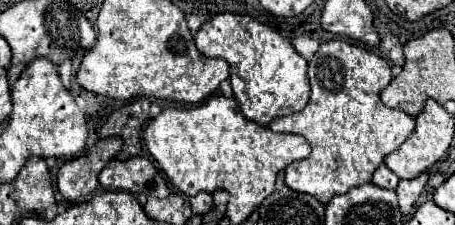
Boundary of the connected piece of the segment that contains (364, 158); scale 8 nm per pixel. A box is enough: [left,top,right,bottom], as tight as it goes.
[268,41,414,203]

